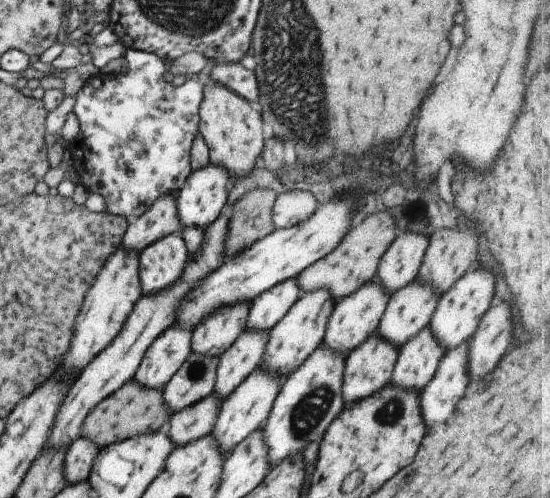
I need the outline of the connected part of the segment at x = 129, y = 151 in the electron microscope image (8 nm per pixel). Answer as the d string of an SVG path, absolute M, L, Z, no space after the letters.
M128 49L125 53L127 72L121 74L105 74L100 72L90 77L78 89L77 98L72 108L73 113L78 119L78 132L67 145L70 157L73 161L73 167L79 177L79 183L89 193L98 193L105 198L105 207L109 213L117 214L123 217L139 217L153 200L156 200L161 194L171 194L178 191L184 184L186 177L191 173L190 169L190 145L194 135L198 132L198 107L202 100L202 86L200 81L194 81L187 77L183 80L175 80L174 82L165 82L163 73L165 72L166 63L158 55L154 53L144 52L141 50Z

